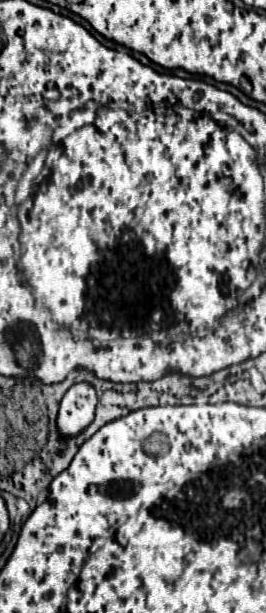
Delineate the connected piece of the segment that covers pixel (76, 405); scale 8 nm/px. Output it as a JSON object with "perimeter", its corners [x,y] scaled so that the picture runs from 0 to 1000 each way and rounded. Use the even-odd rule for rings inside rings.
{"perimeter":[[[278,626],[233,649],[211,698],[233,718],[293,711],[353,685],[361,669],[361,639],[338,626]]]}

